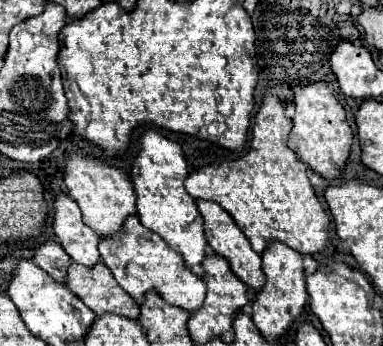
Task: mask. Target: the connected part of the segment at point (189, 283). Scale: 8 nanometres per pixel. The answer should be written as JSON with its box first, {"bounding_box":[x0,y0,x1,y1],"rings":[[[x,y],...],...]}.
{"bounding_box":[98,215,206,311],"rings":[[[128,215],[120,231],[100,237],[98,249],[100,249],[102,261],[110,267],[118,285],[128,295],[132,295],[136,303],[142,303],[142,297],[148,289],[158,289],[164,301],[178,305],[186,311],[196,311],[200,303],[204,301],[204,295],[206,295],[204,281],[196,277],[192,271],[188,271],[184,259],[180,259],[180,255],[172,251],[156,233],[142,227],[138,215]]]}

